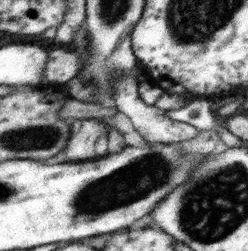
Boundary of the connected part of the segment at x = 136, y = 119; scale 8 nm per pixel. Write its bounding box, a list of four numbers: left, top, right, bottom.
[112,76,195,144]

